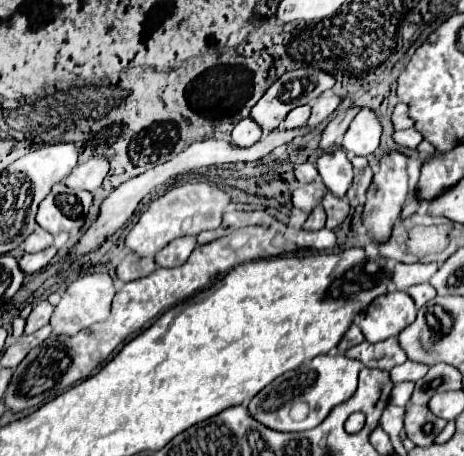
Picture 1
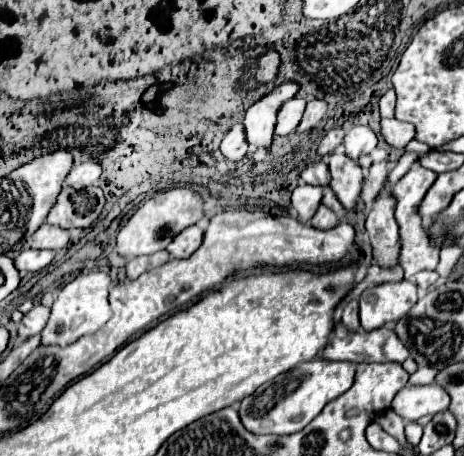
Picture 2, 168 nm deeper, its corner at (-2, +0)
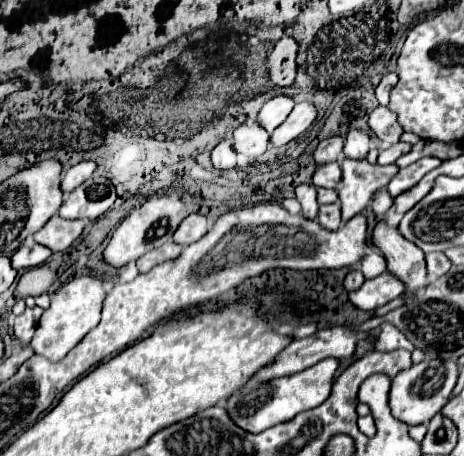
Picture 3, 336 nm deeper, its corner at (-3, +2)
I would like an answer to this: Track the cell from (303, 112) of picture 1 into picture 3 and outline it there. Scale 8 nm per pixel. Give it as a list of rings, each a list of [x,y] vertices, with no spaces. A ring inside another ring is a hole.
[[[275,96],[269,100],[261,112],[259,112],[259,122],[267,132],[273,132],[293,110],[293,100],[287,96]]]

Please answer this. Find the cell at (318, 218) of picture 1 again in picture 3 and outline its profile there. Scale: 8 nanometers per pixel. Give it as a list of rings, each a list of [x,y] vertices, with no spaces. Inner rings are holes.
[[[337,202],[335,204],[327,204],[327,206],[321,206],[319,208],[319,214],[317,214],[317,222],[325,230],[337,230],[339,224],[341,224],[341,206]]]

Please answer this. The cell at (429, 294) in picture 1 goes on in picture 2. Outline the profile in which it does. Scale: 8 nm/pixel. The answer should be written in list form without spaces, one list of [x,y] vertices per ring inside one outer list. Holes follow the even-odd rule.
[[[426,270],[426,272],[422,272],[422,274],[416,274],[416,284],[422,288],[422,290],[426,290],[430,284],[434,284],[436,280],[438,280],[438,272],[436,270]]]

